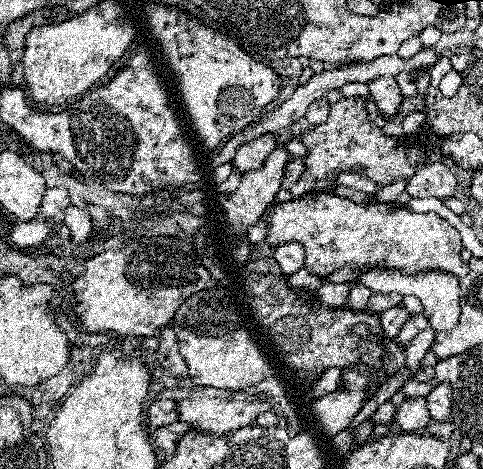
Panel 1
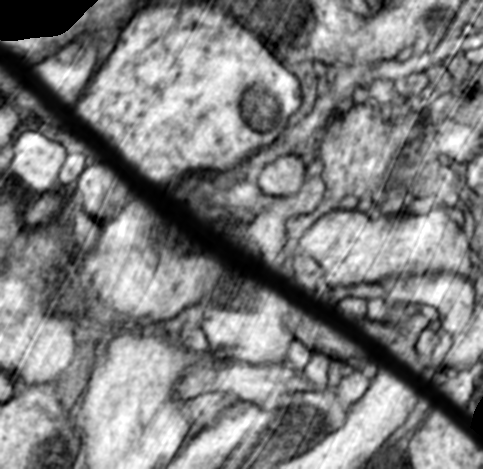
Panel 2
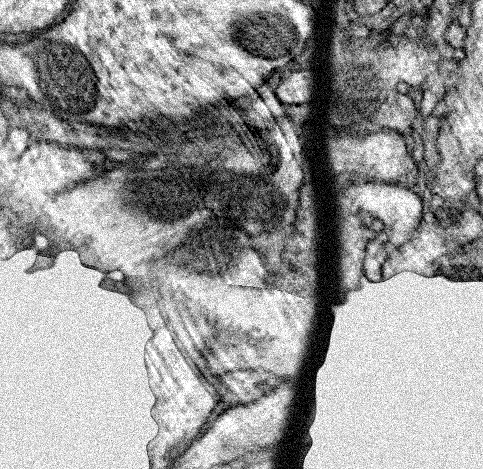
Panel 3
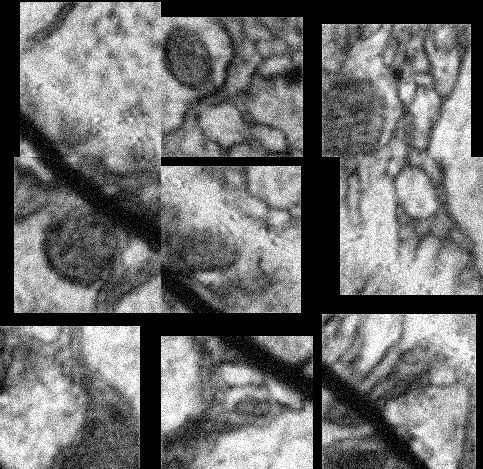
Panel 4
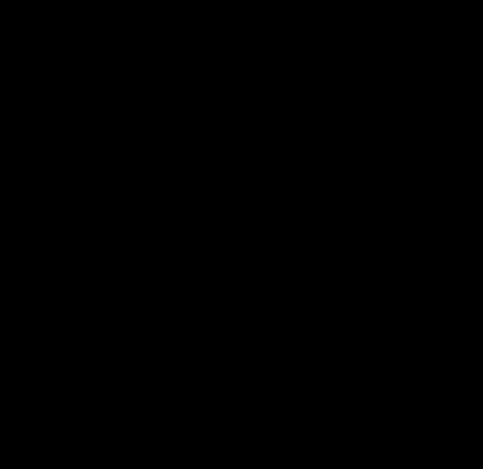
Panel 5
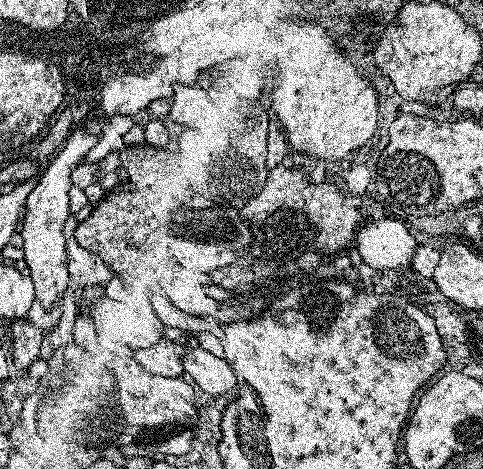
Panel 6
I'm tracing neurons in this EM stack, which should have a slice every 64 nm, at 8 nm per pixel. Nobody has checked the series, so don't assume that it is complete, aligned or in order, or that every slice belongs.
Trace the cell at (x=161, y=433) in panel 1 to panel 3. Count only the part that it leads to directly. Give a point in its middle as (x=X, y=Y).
(x=248, y=384)

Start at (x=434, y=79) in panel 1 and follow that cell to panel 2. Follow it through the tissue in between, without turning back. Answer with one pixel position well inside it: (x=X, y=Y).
(x=439, y=74)

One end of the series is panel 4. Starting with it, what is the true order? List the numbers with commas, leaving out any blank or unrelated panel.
4, 6, 3, 2, 1

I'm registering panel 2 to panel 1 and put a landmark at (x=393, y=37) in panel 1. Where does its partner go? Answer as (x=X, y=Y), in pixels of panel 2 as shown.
(x=391, y=41)

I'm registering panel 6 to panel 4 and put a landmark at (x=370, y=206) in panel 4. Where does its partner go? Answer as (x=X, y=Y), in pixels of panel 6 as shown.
(x=57, y=276)

